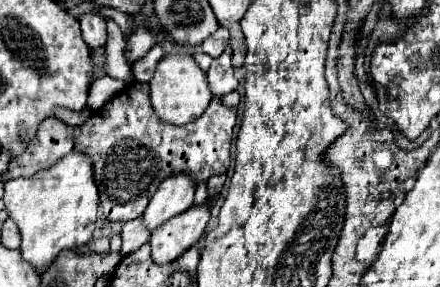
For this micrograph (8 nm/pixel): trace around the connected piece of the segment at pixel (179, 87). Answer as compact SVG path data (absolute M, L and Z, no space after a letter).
M167 53L157 63L155 75L149 81L151 87L151 103L159 119L171 125L187 125L201 117L211 103L213 95L207 87L207 73L193 61L191 53Z

